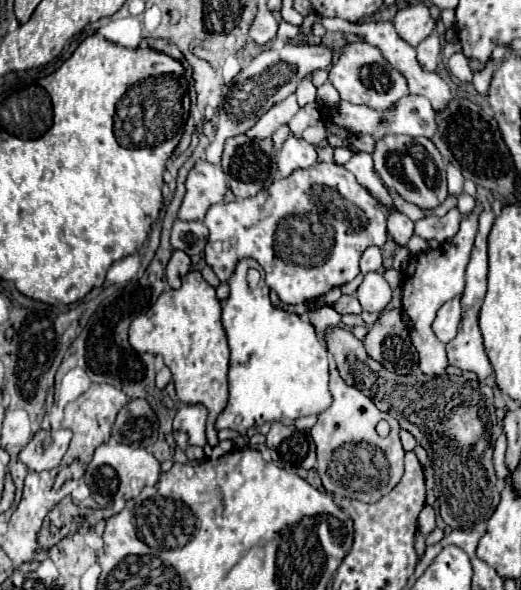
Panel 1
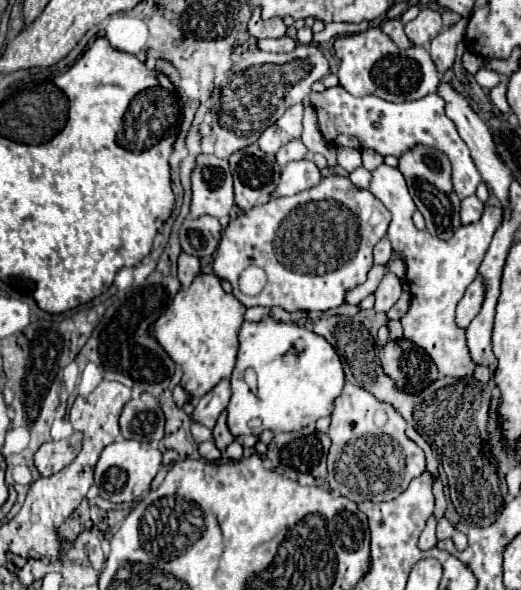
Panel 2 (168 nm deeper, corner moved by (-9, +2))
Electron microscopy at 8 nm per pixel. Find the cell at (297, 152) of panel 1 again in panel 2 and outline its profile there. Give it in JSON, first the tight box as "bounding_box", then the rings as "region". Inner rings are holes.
{"bounding_box":[271,159,321,199],"region":[[[311,159],[293,161],[283,169],[281,181],[279,181],[277,189],[271,193],[271,199],[295,195],[299,191],[315,187],[319,181],[321,181],[321,173],[319,173],[317,165]]]}

